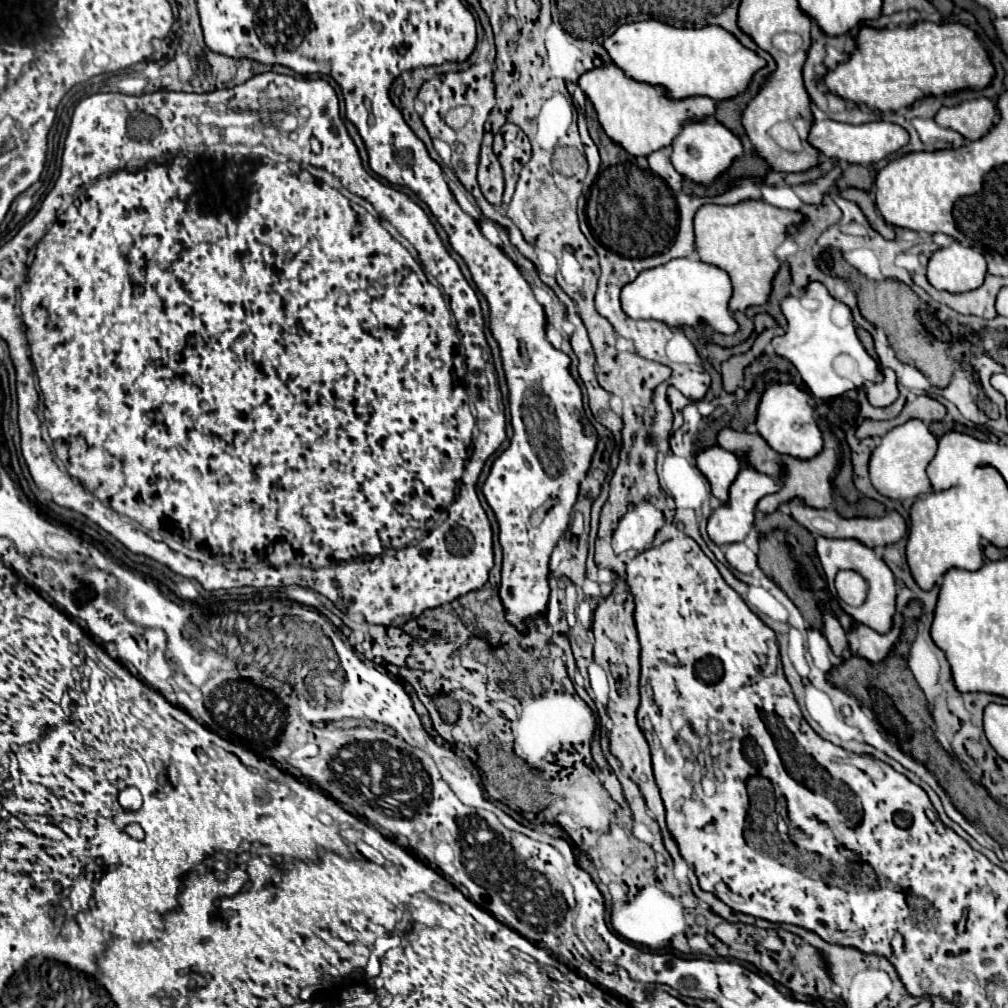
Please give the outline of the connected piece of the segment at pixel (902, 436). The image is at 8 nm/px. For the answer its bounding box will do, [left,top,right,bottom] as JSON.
[870,420,936,500]

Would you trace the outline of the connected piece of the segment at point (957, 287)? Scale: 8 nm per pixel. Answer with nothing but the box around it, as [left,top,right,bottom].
[928,242,986,294]

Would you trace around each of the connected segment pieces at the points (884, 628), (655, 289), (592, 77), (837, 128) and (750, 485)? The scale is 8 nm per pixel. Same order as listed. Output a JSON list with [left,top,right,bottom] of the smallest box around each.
[[816,538,896,632],[622,258,738,334],[578,64,716,158],[808,120,910,166],[708,466,780,546]]

